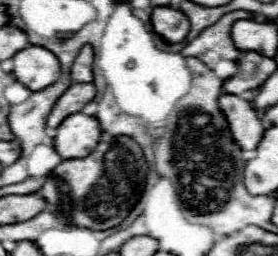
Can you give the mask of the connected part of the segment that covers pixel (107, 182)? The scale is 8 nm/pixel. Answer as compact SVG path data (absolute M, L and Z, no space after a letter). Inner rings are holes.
M115 137L101 141L93 153L83 159L61 161L39 189L41 197L55 207L55 217L63 225L79 225L87 229L117 227L137 205L147 175L147 159L139 143L131 137Z

